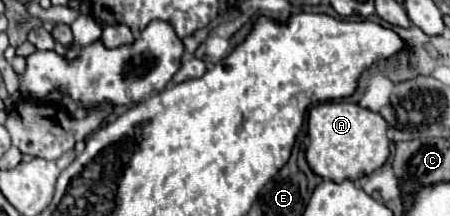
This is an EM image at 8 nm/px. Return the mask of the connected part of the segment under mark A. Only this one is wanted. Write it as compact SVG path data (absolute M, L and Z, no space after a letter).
M324 102L308 112L308 138L306 162L314 174L336 184L344 180L358 180L378 170L390 150L386 138L386 120L354 102Z

